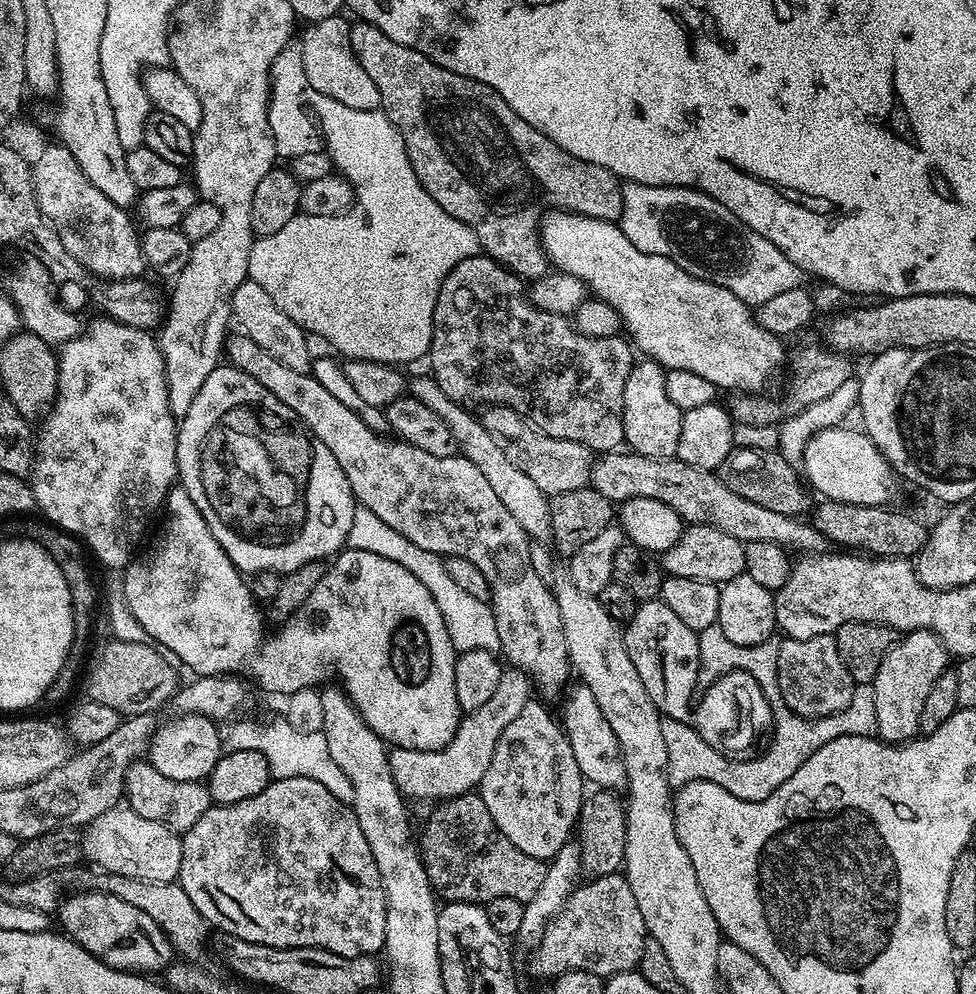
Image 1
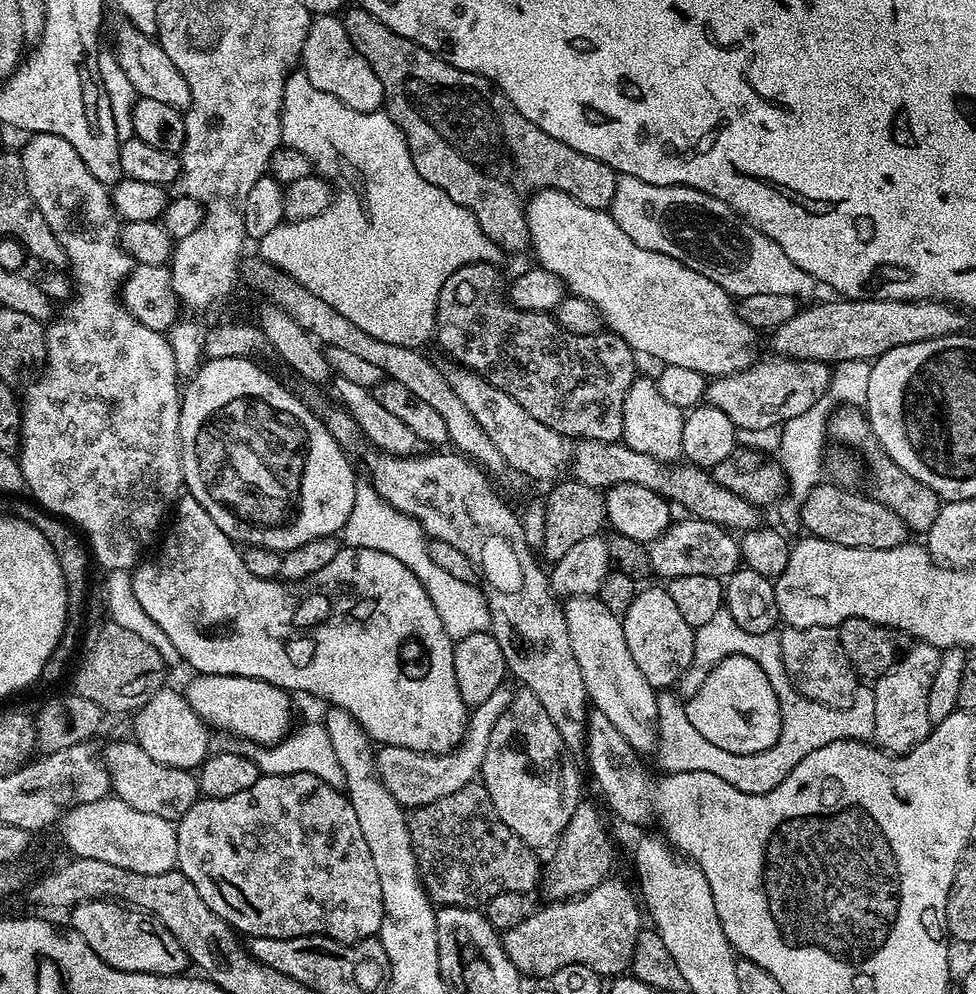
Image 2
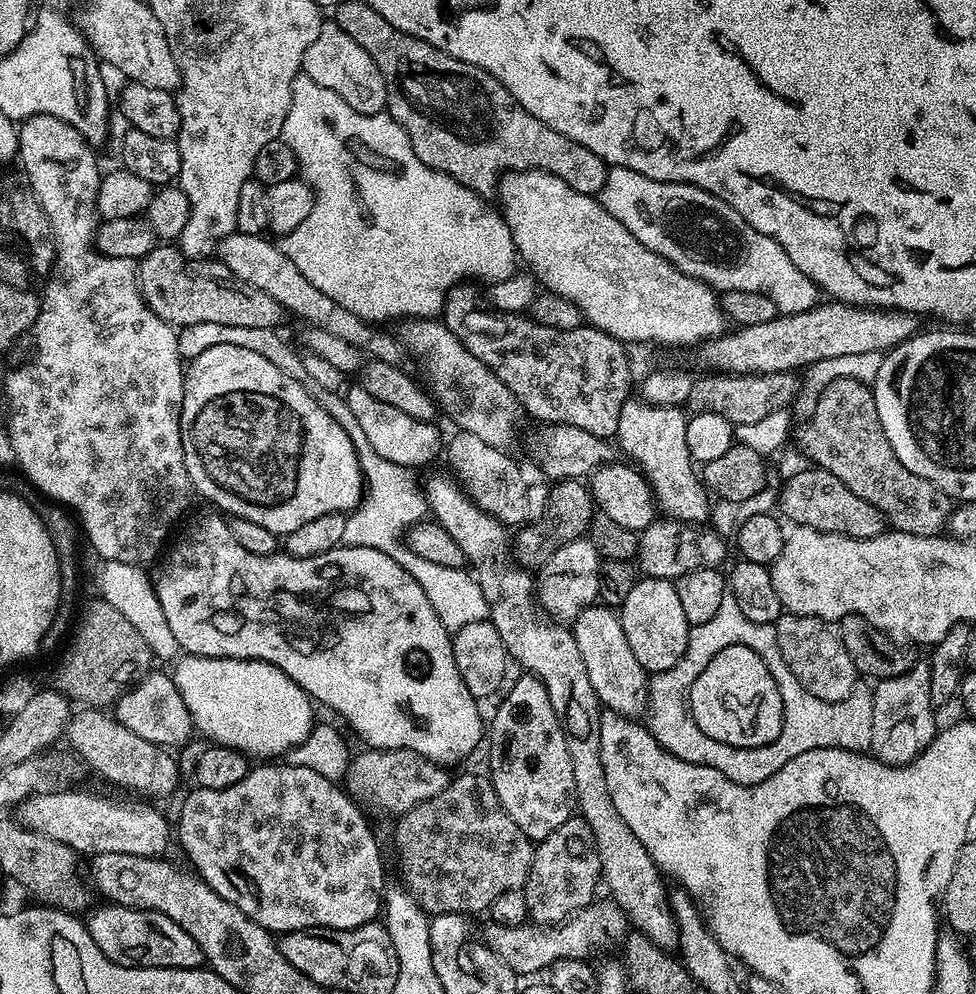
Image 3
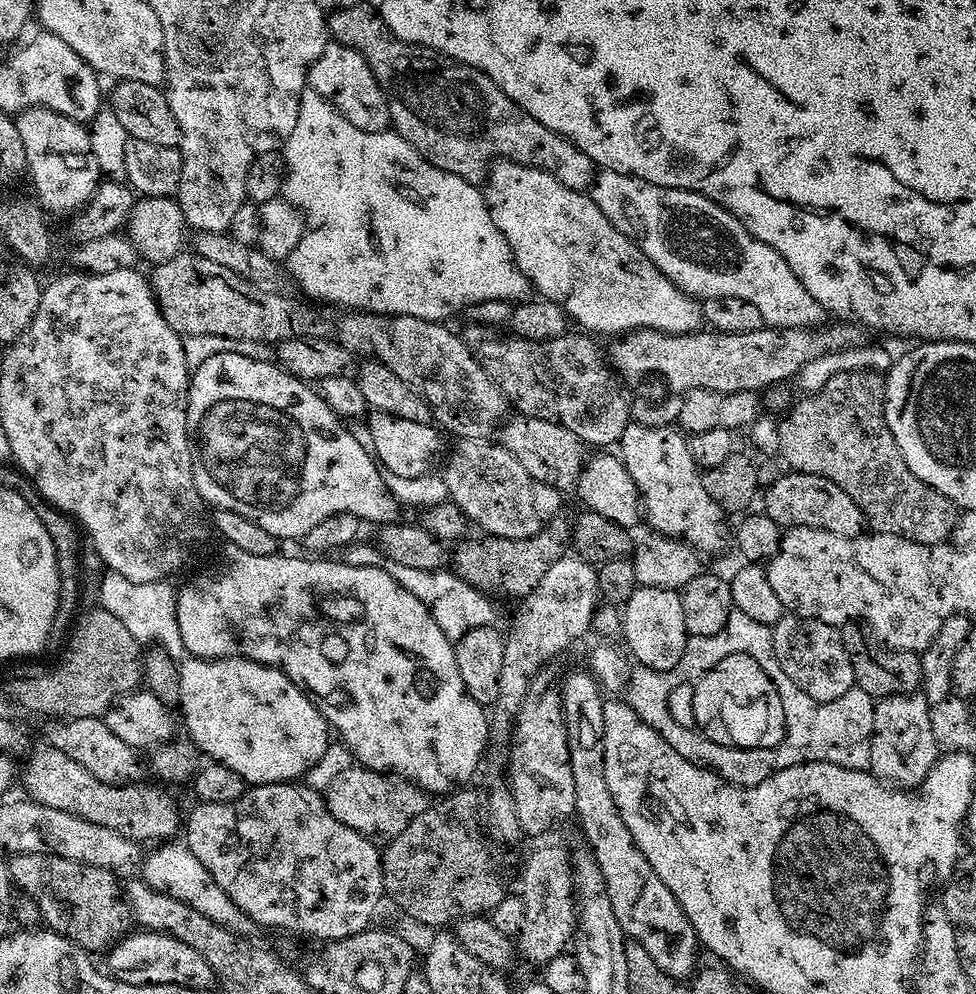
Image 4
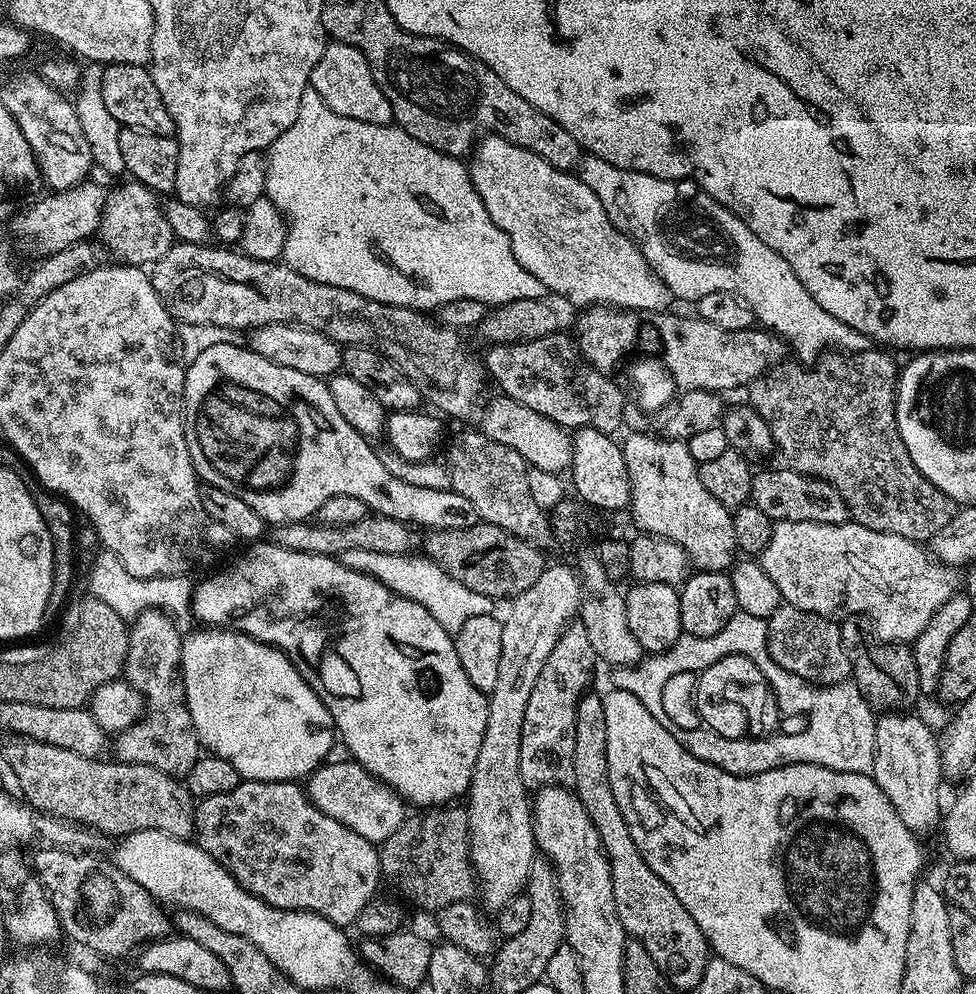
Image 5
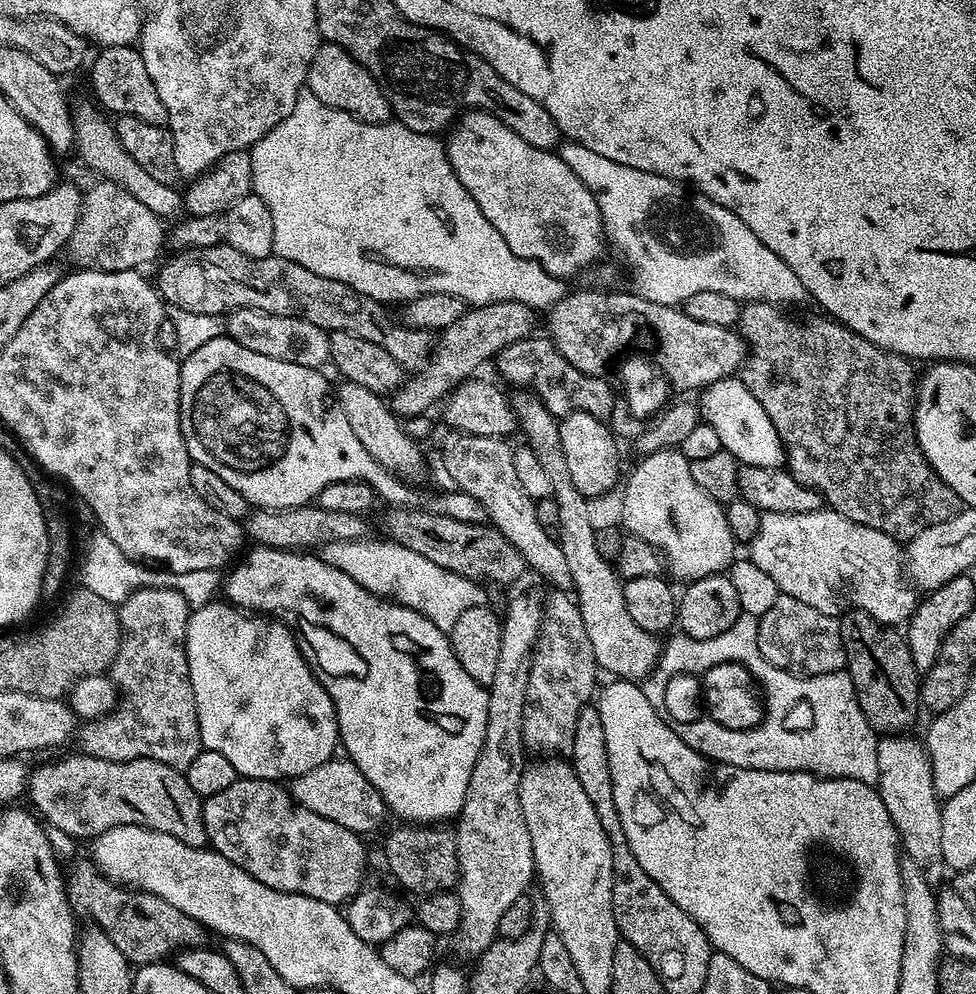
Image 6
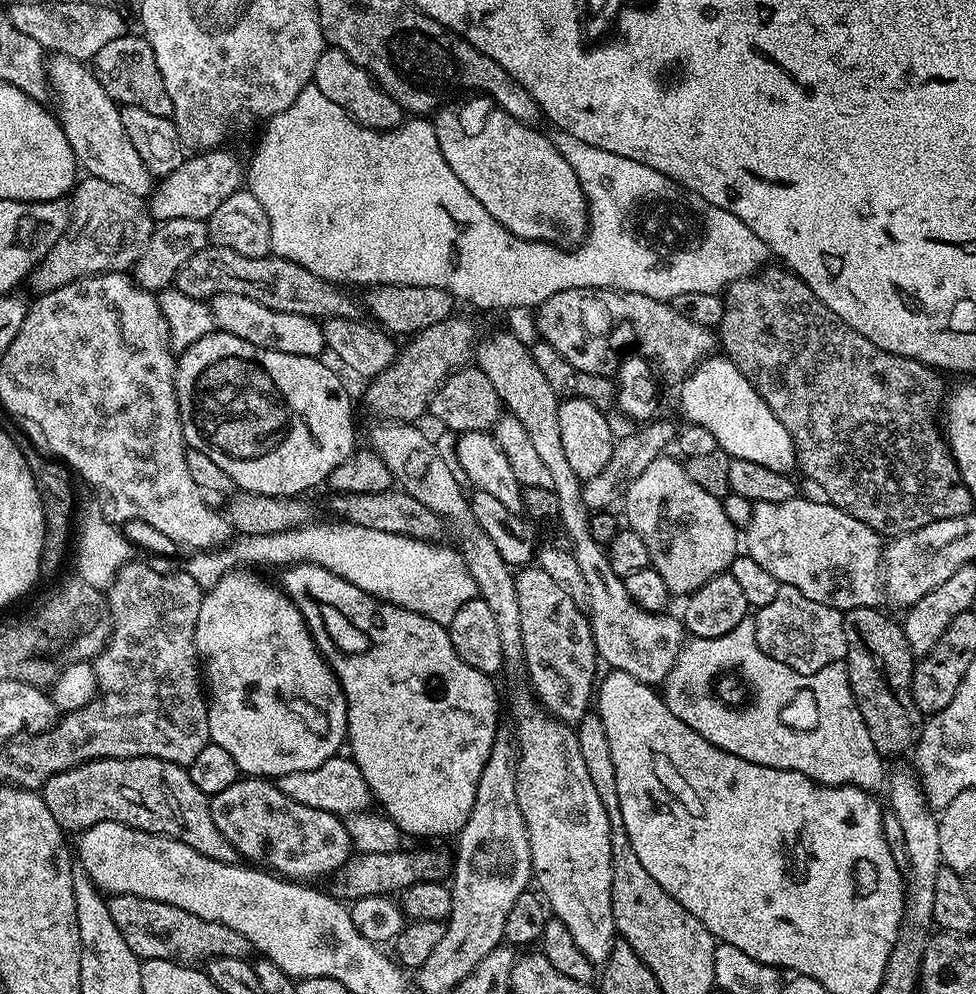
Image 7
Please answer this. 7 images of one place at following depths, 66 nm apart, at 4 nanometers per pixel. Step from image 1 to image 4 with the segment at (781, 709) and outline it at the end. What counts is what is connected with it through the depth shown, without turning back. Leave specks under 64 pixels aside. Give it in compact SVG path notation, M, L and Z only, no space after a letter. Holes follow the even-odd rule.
M733 610L730 618L718 634L709 636L689 636L682 658L670 670L659 672L649 668L633 667L628 674L626 685L626 702L662 738L678 752L695 764L701 764L712 772L717 772L722 779L743 788L758 786L758 782L766 782L779 772L787 772L790 766L798 766L806 762L830 762L843 768L868 768L870 762L870 738L874 730L874 698L866 689L853 686L833 700L825 704L810 698L806 690L802 690L778 666L778 658L774 654L771 627L762 622L754 622L754 618ZM735 652L745 652L762 666L774 687L781 695L782 708L785 710L785 732L780 744L772 748L734 748L730 745L719 745L711 741L703 732L684 724L679 724L668 709L668 699L672 691L679 686L680 680L695 681L704 672L708 672L720 659Z

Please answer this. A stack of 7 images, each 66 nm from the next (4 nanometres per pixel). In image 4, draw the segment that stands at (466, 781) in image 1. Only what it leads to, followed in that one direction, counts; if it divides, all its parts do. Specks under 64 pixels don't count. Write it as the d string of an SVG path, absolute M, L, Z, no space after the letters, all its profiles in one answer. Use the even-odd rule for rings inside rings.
M346 766L342 770L342 774L338 774L333 780L327 781L326 787L328 787L328 792L323 793L323 798L328 803L328 809L334 814L334 818L338 818L346 826L358 830L358 834L367 836L373 842L393 840L398 833L401 833L409 825L414 817L422 814L432 803L429 793L404 776L391 772L376 772L373 768L363 766Z

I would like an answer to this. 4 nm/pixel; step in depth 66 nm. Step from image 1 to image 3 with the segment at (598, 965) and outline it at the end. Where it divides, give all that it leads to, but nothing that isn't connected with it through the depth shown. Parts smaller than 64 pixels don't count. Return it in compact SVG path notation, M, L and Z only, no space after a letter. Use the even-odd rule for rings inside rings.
M593 899L591 904L580 908L575 916L568 917L563 924L537 926L531 922L525 922L510 928L491 922L485 923L483 947L487 948L493 956L497 956L520 978L532 976L535 972L543 973L559 960L566 958L588 960L595 952L604 952L607 948L619 949L624 937L630 931L628 918L613 900L600 899Z

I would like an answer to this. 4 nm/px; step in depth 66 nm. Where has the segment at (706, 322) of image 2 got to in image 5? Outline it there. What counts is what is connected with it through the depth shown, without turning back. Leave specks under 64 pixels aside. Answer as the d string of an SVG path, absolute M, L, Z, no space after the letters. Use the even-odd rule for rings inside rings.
M495 134L485 135L473 147L467 170L468 179L471 180L478 198L482 198L482 206L486 206L486 214L494 222L494 226L498 226L498 230L502 230L504 239L510 242L510 250L514 254L514 258L527 272L534 274L534 278L538 278L538 282L542 282L542 286L549 293L553 292L554 295L561 296L562 299L569 300L572 304L577 304L577 309L580 310L589 306L607 306L610 308L629 308L635 312L662 312L669 307L670 293L668 288L656 279L656 275L653 274L646 258L640 253L640 247L626 233L618 231L608 220L602 202L598 202L598 194L594 194L594 190L590 190L590 186L586 186L586 182L582 182L579 175L563 168L556 168L550 162L546 162L546 158L542 158L538 154L534 154L530 150L526 150L522 146Z

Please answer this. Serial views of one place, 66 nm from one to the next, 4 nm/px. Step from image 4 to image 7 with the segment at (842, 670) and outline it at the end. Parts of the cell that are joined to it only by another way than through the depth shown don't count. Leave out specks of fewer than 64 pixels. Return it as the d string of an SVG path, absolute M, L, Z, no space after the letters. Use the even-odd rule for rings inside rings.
M780 585L774 602L755 609L754 619L760 649L770 654L774 662L782 662L790 666L790 670L798 670L798 674L814 674L822 670L822 666L841 663L847 657L844 612L834 606L814 602L814 598L806 598L806 594L802 594L802 590L794 590L794 586Z

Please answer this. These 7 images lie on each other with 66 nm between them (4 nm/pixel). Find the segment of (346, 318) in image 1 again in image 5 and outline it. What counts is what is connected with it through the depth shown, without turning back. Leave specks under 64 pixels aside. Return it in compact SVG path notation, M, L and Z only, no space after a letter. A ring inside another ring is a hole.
M309 86L300 99L298 118L294 118L294 124L268 147L266 159L268 169L264 183L264 196L270 202L274 202L274 206L284 215L288 225L283 263L298 270L298 274L306 278L317 280L326 286L354 290L354 294L374 298L374 302L386 302L390 306L406 306L417 310L436 310L441 304L458 298L474 298L474 302L495 306L522 298L539 300L545 295L546 290L542 282L538 282L534 274L527 272L516 261L510 250L510 242L504 239L502 230L498 230L498 226L494 226L494 222L486 214L486 206L482 206L482 198L478 198L471 180L468 179L465 161L434 150L418 142L418 138L410 138L410 134L406 134L406 130L402 130L395 123L367 124L358 122L354 118L334 114L330 106L326 106L326 102L322 102L320 95Z

